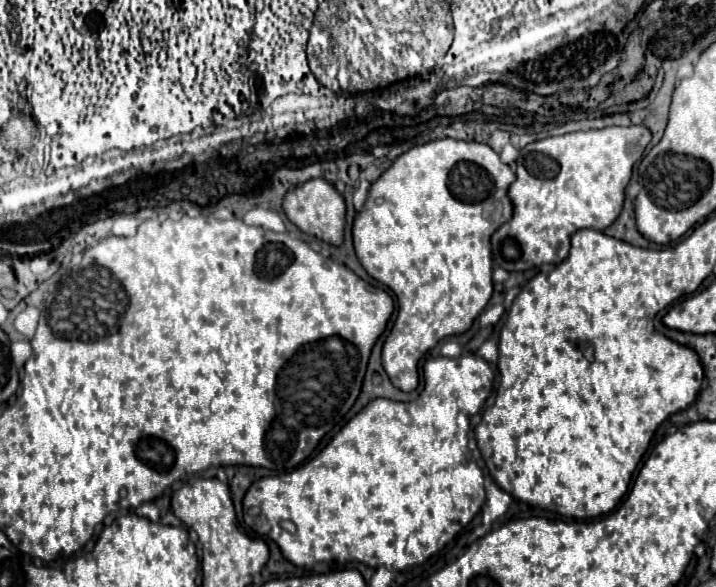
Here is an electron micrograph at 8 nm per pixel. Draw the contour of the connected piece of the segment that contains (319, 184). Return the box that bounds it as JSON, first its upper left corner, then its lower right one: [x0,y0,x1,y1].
[283,179,345,245]

